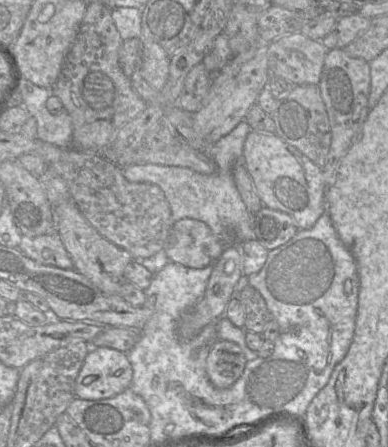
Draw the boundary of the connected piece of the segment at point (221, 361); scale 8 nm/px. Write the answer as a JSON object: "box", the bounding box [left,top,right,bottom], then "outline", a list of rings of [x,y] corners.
{"box":[206,340,247,389],"outline":[[[217,340],[206,359],[206,372],[218,389],[231,387],[242,375],[247,360],[241,348],[228,340]]]}

